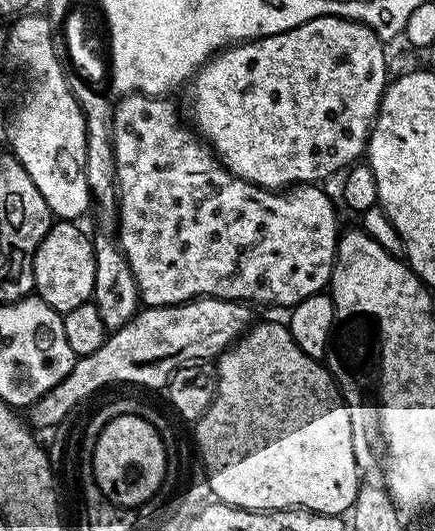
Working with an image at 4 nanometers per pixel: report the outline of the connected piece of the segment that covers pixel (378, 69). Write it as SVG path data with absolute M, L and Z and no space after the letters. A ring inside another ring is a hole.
M331 16L311 18L281 34L229 45L213 54L191 79L195 133L212 147L230 174L256 186L279 191L295 184L323 183L323 178L339 175L365 153L386 85L384 50L385 43L369 26Z

